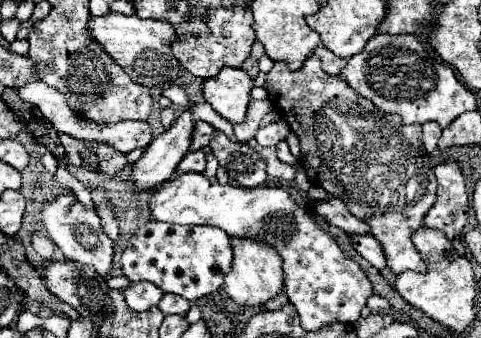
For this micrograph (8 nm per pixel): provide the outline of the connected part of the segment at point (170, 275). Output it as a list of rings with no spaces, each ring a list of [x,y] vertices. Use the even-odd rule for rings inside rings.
[[[148,222],[124,246],[120,268],[122,274],[132,280],[148,280],[156,284],[164,294],[178,294],[186,300],[198,300],[224,282],[224,276],[232,266],[230,236],[214,226],[174,226],[166,222]]]

